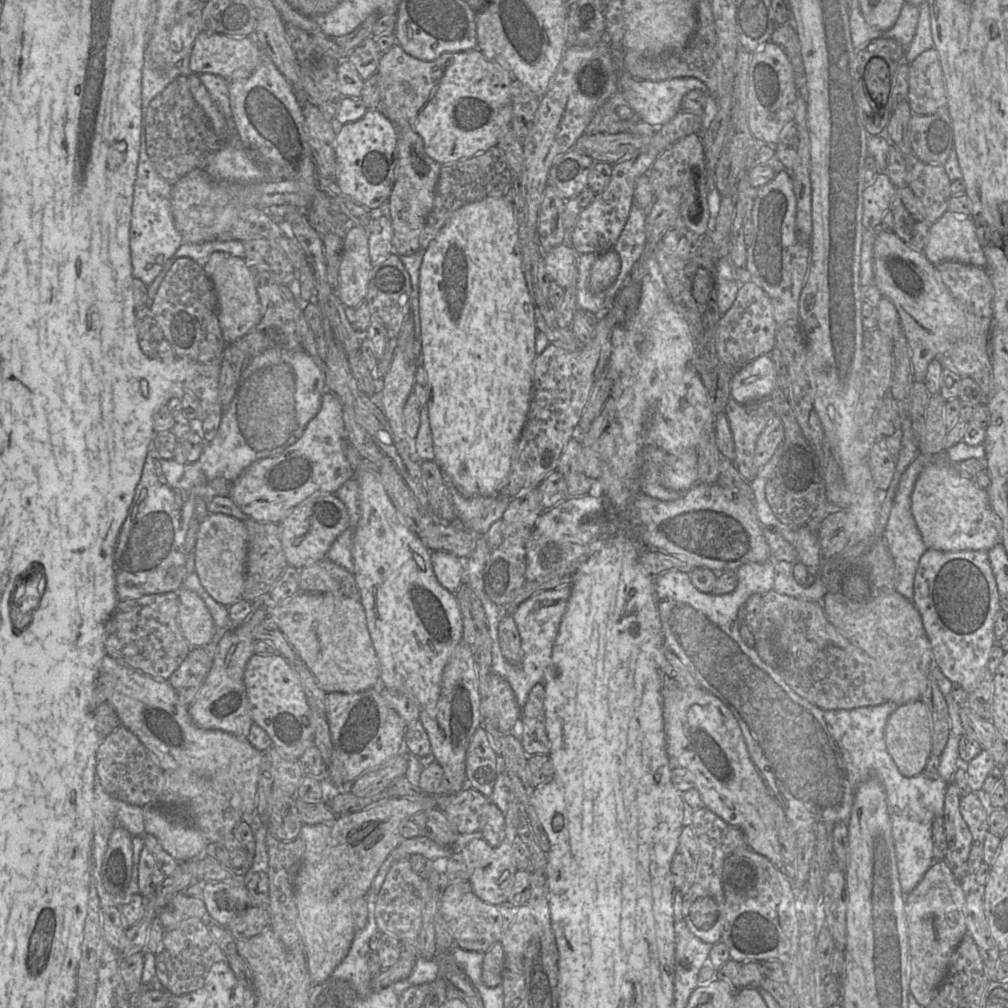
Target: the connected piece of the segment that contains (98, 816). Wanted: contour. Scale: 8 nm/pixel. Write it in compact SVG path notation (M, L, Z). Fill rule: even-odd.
M96 775L94 783L94 797L93 797L93 812L94 812L94 827L93 827L93 855L94 855L94 880L97 895L101 906L117 906L126 903L130 898L114 898L109 894L102 883L101 867L108 845L109 837L113 829L117 826L126 829L131 836L143 836L145 834L143 807L129 804L118 800L109 795L101 786L100 781Z

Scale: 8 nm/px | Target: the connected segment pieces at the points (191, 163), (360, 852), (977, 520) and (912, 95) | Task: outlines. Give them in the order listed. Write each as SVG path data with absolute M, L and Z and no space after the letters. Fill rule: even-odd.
M184 75L176 77L152 99L144 113L143 134L155 170L173 185L191 170L205 169L222 145L209 118L193 98Z
M433 796L388 798L360 812L336 815L331 823L303 824L300 837L305 842L305 853L294 881L294 897L298 910L298 929L305 947L307 968L313 985L326 981L346 957L357 931L352 917L352 905L356 899L365 898L379 868L403 840L400 833L401 824L432 808L437 808Z
M932 462L921 471L911 495L911 511L927 549L989 551L1002 543L1001 521L990 504L987 489L961 476L955 463Z
M937 50L922 52L909 66L908 103L914 115L931 115L946 105L946 86Z

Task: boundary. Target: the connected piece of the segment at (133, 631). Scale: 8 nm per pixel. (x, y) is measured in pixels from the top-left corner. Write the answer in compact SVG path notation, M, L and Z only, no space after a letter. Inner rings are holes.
M177 592L119 601L105 624L106 653L126 667L155 679L167 680L186 659L191 647L180 630L178 612Z

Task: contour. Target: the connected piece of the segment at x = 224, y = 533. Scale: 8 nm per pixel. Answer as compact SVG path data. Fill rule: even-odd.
M208 514L201 522L195 544L195 572L201 585L218 603L229 607L242 598L246 576L248 532L244 522L225 514Z

